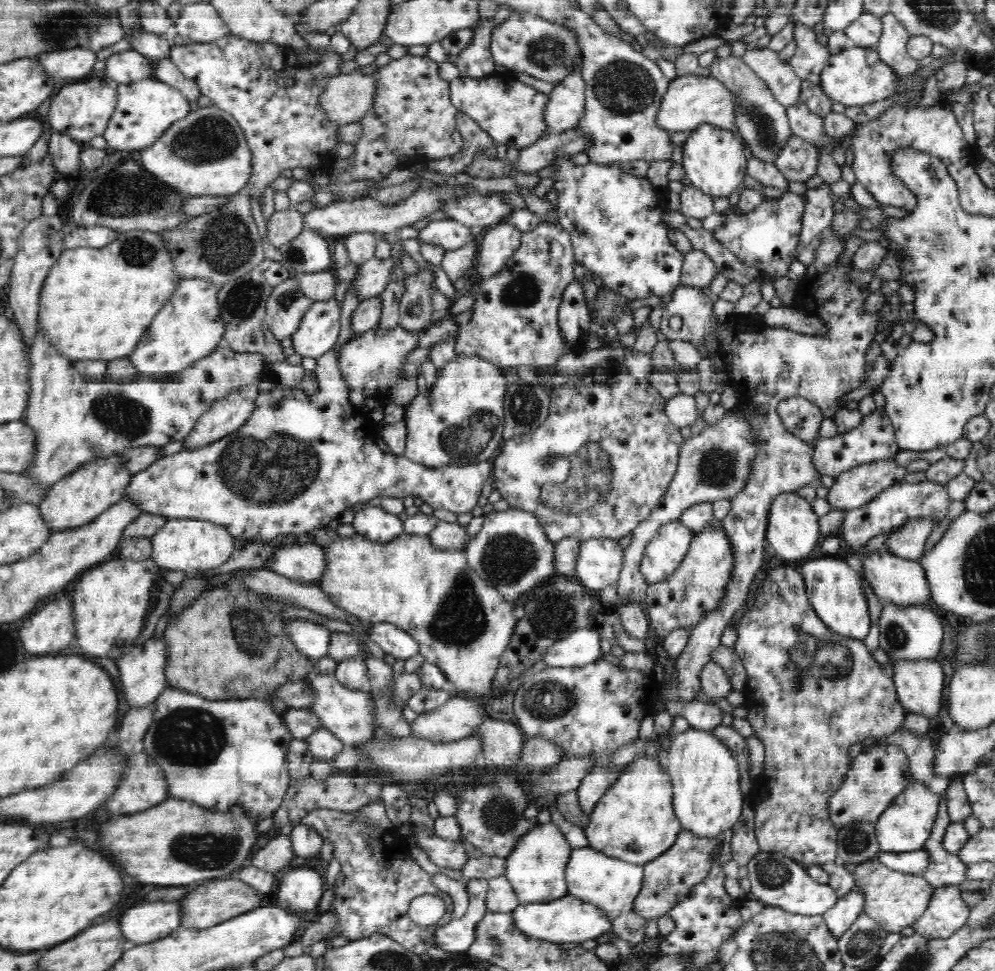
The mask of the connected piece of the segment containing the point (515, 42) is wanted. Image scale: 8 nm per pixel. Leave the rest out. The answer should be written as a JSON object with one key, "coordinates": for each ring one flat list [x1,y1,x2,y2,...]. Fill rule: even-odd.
{"coordinates":[[512,11,502,24,493,27,490,50,502,70,524,72,553,85,561,84,564,78,576,72,583,56,575,34,567,26,548,22,530,12]]}

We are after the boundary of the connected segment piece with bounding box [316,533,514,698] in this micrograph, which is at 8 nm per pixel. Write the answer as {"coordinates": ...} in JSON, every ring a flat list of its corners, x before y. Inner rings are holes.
{"coordinates":[[358,533,339,536,323,550,328,565,316,584,329,594,334,606,359,620,390,623,413,635,420,644,420,656,443,670,458,695,482,698,491,695,500,659,514,634,512,606,502,598,501,591,474,572,463,550,440,550,433,546,429,535,406,533,387,543,368,540]]}

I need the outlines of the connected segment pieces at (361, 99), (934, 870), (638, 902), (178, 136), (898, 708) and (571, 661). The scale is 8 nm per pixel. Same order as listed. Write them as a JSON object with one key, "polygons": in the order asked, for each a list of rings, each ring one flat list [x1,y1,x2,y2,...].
{"polygons":[[[357,71,332,77,321,94,320,105,325,117,340,125,359,121,376,98,377,79]],[[947,791,939,796,939,809,934,821,929,840,925,842,924,850,929,856,929,865,927,869,921,872,921,875,933,887,943,887,946,885,959,885,967,878,967,864,964,864,958,855,952,854,941,843,942,833,951,823,946,804]],[[682,830,676,842,666,852,654,858,652,862,643,864,645,870,643,885,630,909,647,920,666,915,693,886,700,884,708,876,712,866,713,850,722,844,722,839,722,834,708,838,696,836,692,831]],[[216,105,206,107,192,106,192,110,180,121,173,122,161,137,149,148,138,151,142,167,156,179,166,183,174,191,192,195,192,197,212,196,230,197,244,191,246,182,253,172,253,154,248,146,242,127,235,118]],[[778,566,767,570,766,576,762,579,760,586,756,590,756,595,751,608,745,612,733,628,738,632,738,637,734,643,736,655,743,663,746,669,747,682,744,694,747,702,744,704,748,710,748,716,745,720,750,722,754,735,758,740,762,741,765,748,765,767,760,776,755,778,754,789,747,797,755,812,755,835,757,843,762,851,767,853,782,853,787,857,793,858,802,866,820,865,826,862,834,862,837,860,837,830,834,823,830,820,828,812,828,803,830,798,838,791,840,786,846,781,846,772,850,770,850,746,861,742,866,738,887,737,894,734,896,730,902,728,908,712,904,711,894,687,894,668,889,664,886,669,882,669,880,664,874,660,872,654,864,641,843,637,841,634,835,633,825,622,816,614,813,606,810,604,808,594,806,592,806,583,802,574,791,566]],[[580,629,557,640,544,654,549,668,585,666,602,658,600,633,594,629]]]}

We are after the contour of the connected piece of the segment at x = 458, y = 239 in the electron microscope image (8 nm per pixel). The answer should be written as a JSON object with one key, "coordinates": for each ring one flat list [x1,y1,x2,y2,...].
{"coordinates":[[454,220,430,221,420,230,416,239,419,243,441,246,448,250,458,250,475,239,478,230]]}

